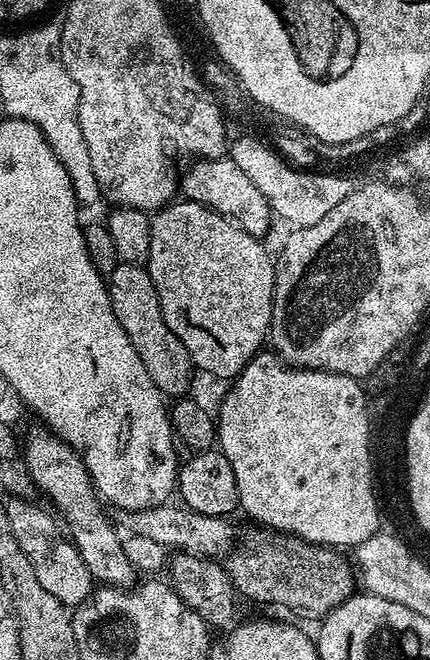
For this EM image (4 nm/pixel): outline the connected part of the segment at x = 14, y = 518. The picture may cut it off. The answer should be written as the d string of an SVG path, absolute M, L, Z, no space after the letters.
M11 497L5 501L11 533L26 558L30 560L38 582L54 598L62 601L65 607L79 607L91 597L94 590L92 575L76 551L75 545L62 532L58 532L60 528L55 517L52 518L44 509L26 501L23 497Z

